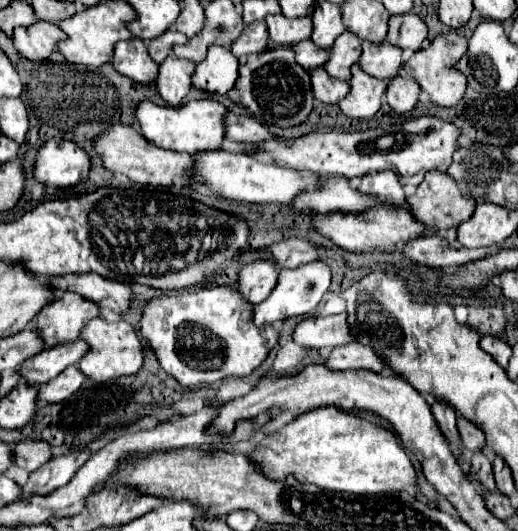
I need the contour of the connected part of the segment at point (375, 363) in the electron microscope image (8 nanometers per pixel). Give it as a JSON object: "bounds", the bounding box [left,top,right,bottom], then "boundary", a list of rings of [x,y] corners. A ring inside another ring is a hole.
{"bounds":[327,342,389,372],"boundary":[[[351,342],[347,346],[339,346],[333,348],[331,356],[327,358],[327,366],[331,370],[359,370],[359,368],[367,368],[371,372],[389,372],[387,364],[383,364],[383,360],[379,360],[379,356],[375,356],[375,352],[371,352],[371,348],[359,344],[359,342]]]}

